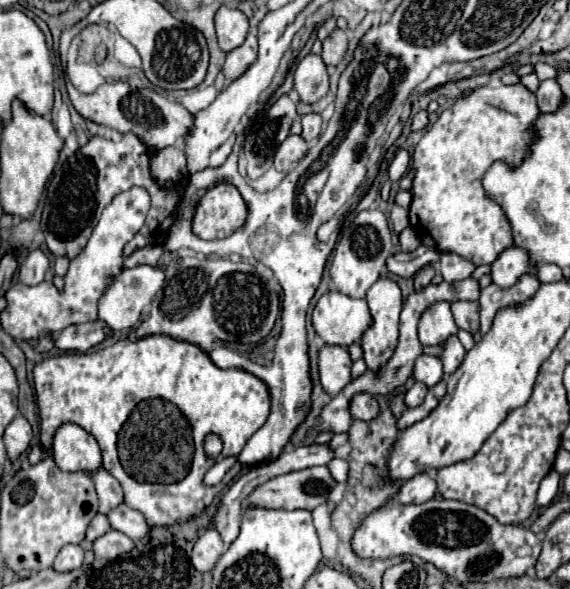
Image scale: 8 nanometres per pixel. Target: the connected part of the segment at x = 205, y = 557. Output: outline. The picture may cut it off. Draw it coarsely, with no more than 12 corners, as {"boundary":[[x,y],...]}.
{"boundary":[[208,529],[192,549],[198,573],[212,571],[222,555],[222,539]]}

